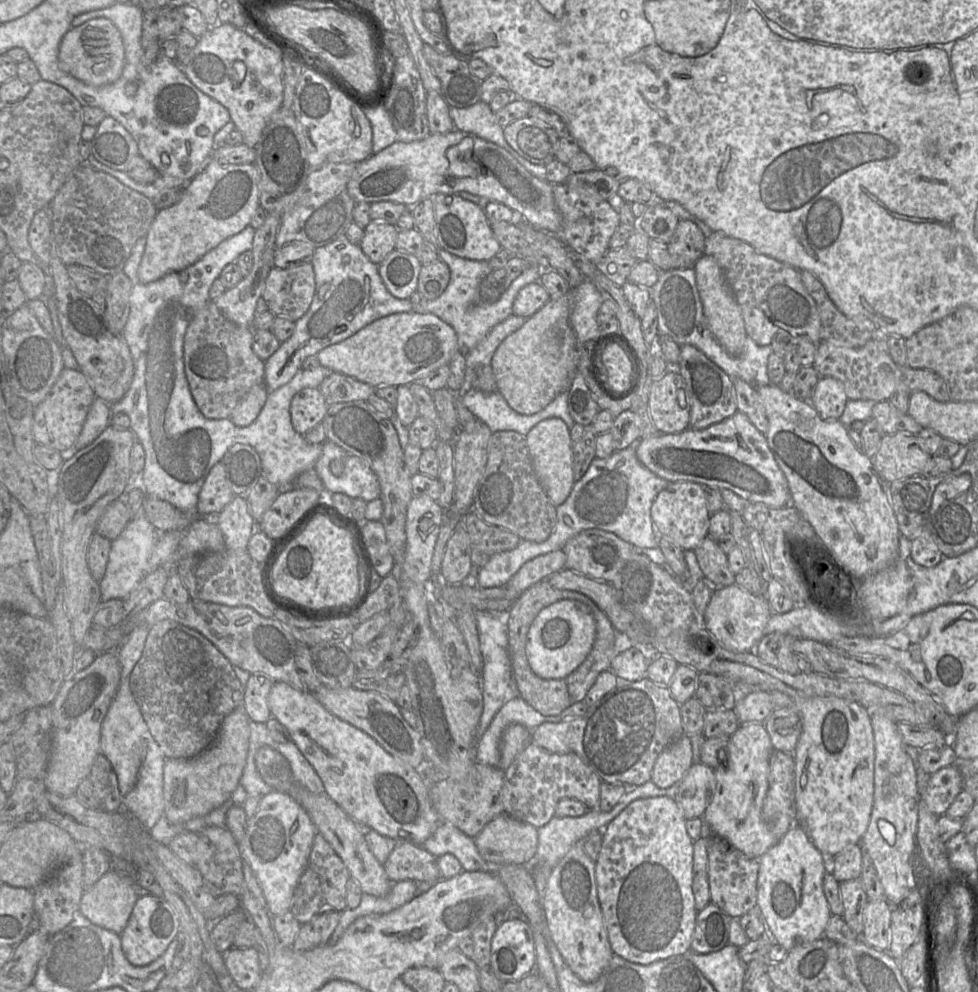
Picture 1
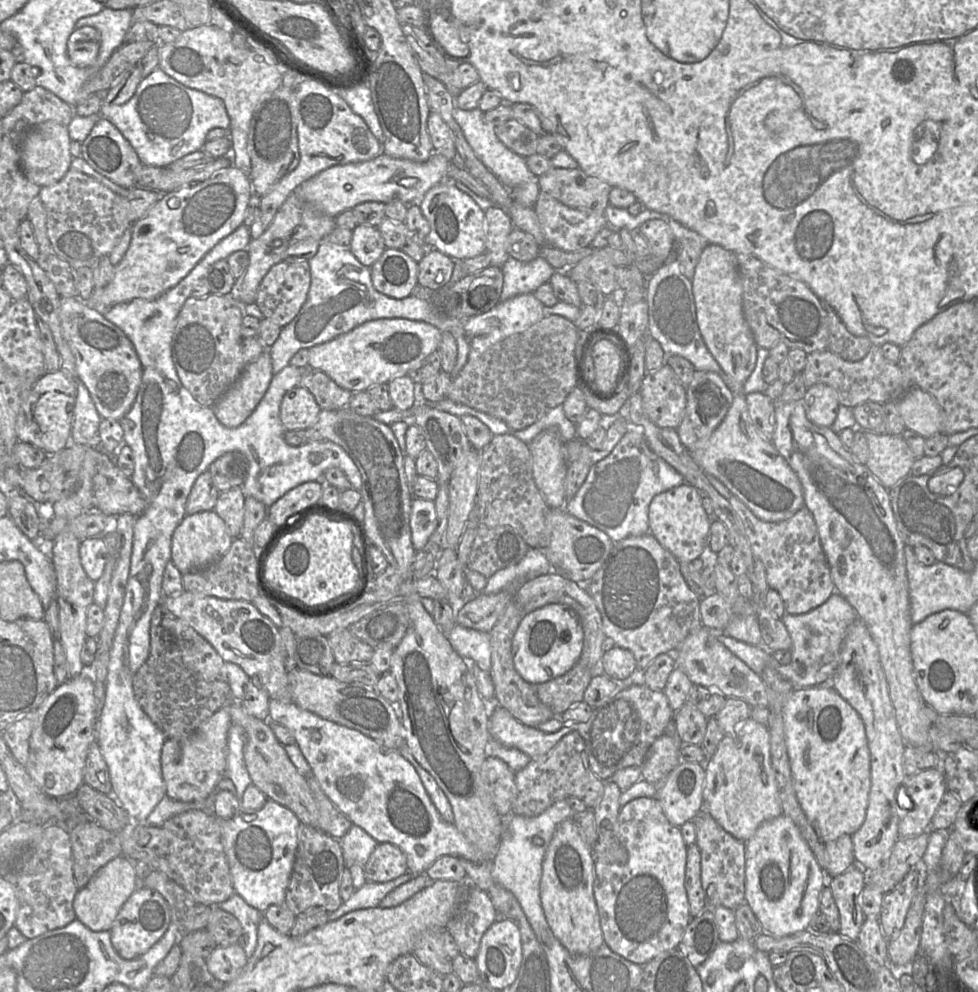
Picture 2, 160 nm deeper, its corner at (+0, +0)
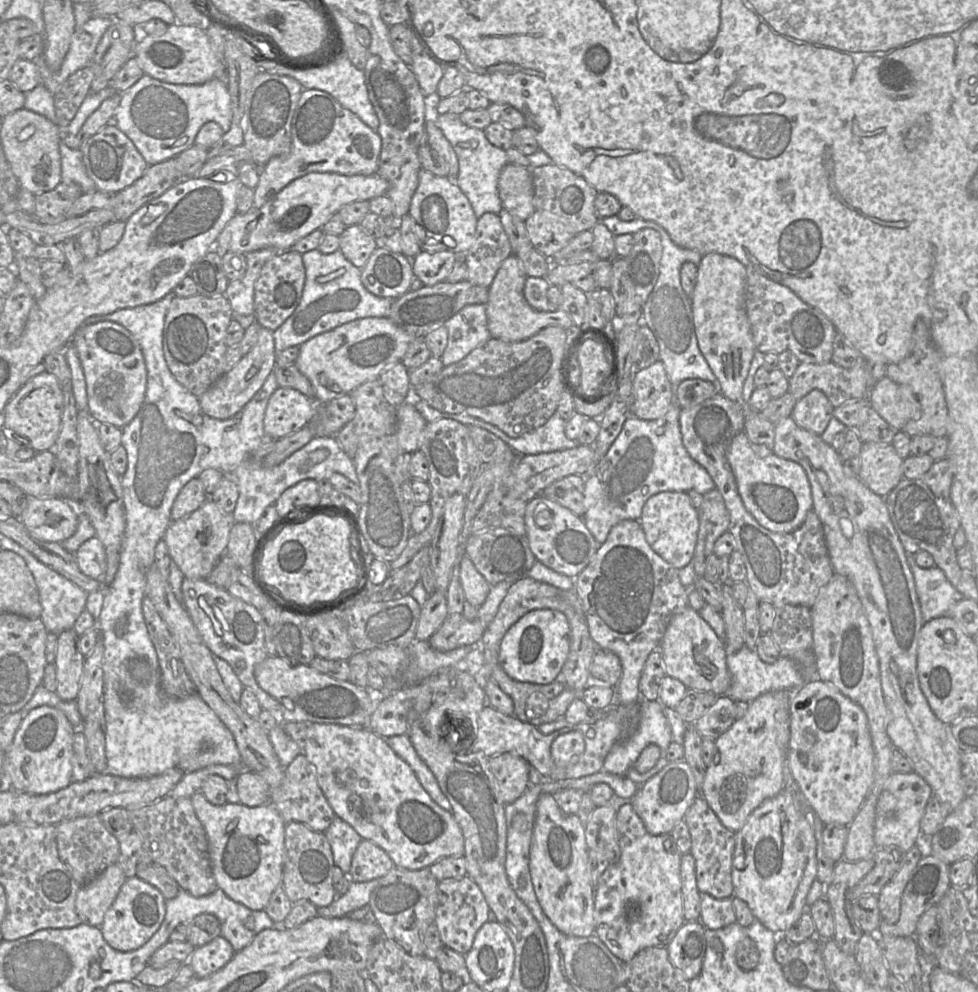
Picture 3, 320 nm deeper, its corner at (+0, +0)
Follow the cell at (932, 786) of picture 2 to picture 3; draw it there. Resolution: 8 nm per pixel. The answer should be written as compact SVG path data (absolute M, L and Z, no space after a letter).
M916 772L892 773L876 805L874 822L876 847L898 846L904 852L910 850L920 836L920 821L932 794L930 785Z

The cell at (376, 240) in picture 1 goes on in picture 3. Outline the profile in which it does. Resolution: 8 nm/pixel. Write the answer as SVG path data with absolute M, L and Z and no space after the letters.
M359 224L346 227L339 238L345 258L361 270L378 247L377 240Z

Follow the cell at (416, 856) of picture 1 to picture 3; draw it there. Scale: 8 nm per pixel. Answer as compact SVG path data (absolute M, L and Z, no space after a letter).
M362 839L346 874L354 882L367 882L385 876L394 866L392 859L382 848L372 841Z

